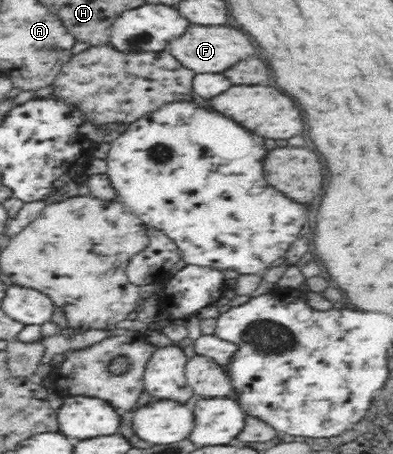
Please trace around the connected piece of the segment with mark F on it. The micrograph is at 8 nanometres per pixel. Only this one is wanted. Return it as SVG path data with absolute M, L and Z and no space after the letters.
M189 26L187 36L178 36L178 38L179 40L170 40L167 51L181 65L195 74L205 72L219 74L219 72L225 72L227 68L231 68L235 62L243 60L245 56L255 54L255 46L251 44L249 36L245 36L243 32L229 28L229 26L215 26L215 28L211 28L211 26Z

